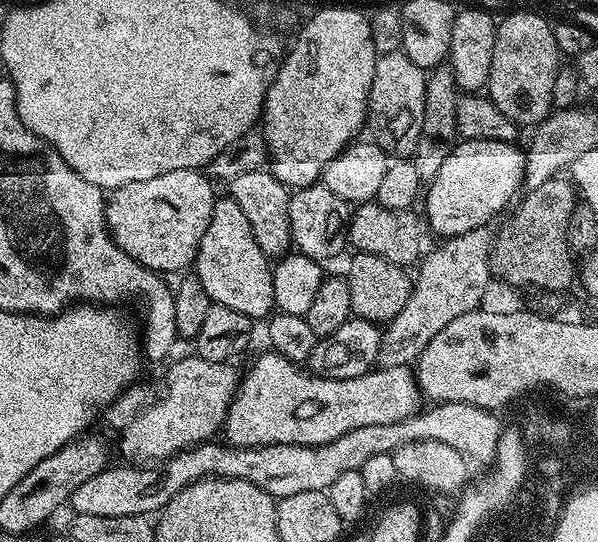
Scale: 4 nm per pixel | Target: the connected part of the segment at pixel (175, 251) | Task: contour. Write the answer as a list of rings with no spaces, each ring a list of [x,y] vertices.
[[[194,168],[170,170],[170,174],[158,174],[158,178],[146,178],[146,182],[130,182],[126,186],[115,189],[107,197],[108,233],[127,256],[137,260],[151,272],[183,273],[195,265],[202,234],[206,234],[206,228],[210,226],[210,216],[214,214],[218,193],[212,189],[212,185],[214,185],[213,181],[203,171]]]

